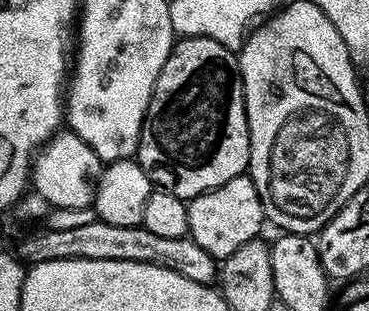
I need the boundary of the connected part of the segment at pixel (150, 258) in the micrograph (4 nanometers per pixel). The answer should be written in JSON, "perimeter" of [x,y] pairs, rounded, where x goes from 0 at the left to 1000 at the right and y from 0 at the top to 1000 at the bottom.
{"perimeter":[[[260,704],[252,717],[228,717],[211,730],[119,733],[119,749],[73,749],[51,775],[46,823],[65,855],[100,846],[133,846],[165,833],[263,833],[266,839],[347,839],[350,846],[404,846],[480,871],[523,910],[580,920],[593,897],[593,852],[566,807],[534,794],[515,756],[455,768],[439,756],[415,756],[415,743],[385,723],[317,730],[317,717],[285,717]]]}

